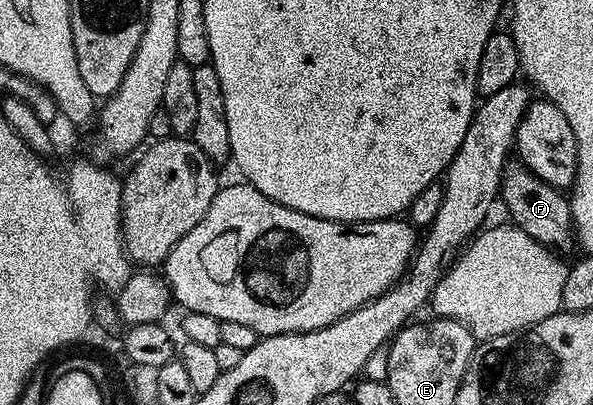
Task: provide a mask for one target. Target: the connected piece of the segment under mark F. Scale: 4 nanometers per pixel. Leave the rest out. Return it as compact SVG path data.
M510 158L503 166L501 175L500 203L509 207L509 216L516 227L531 234L544 248L552 248L565 254L572 244L575 244L575 229L573 215L569 205L569 196L562 189L543 182L519 158Z

